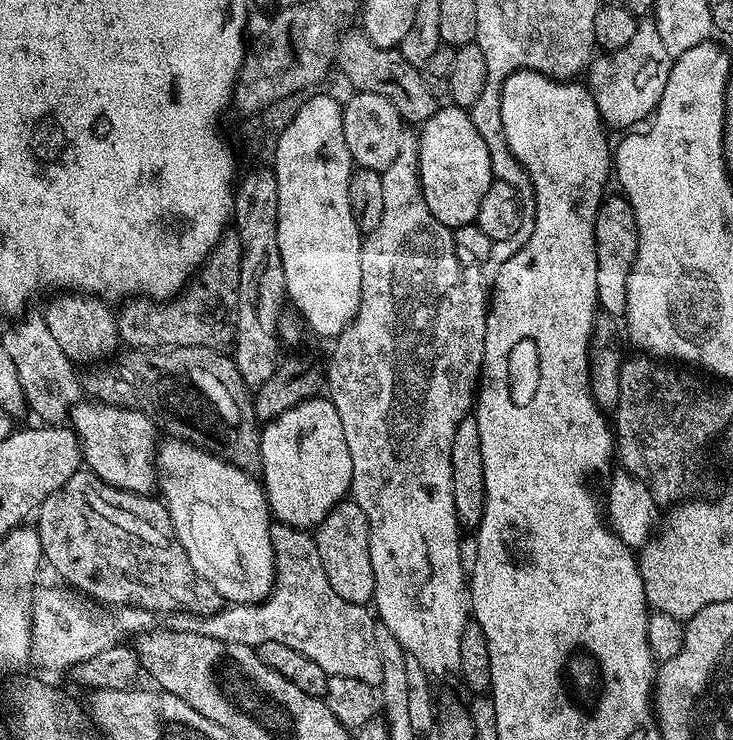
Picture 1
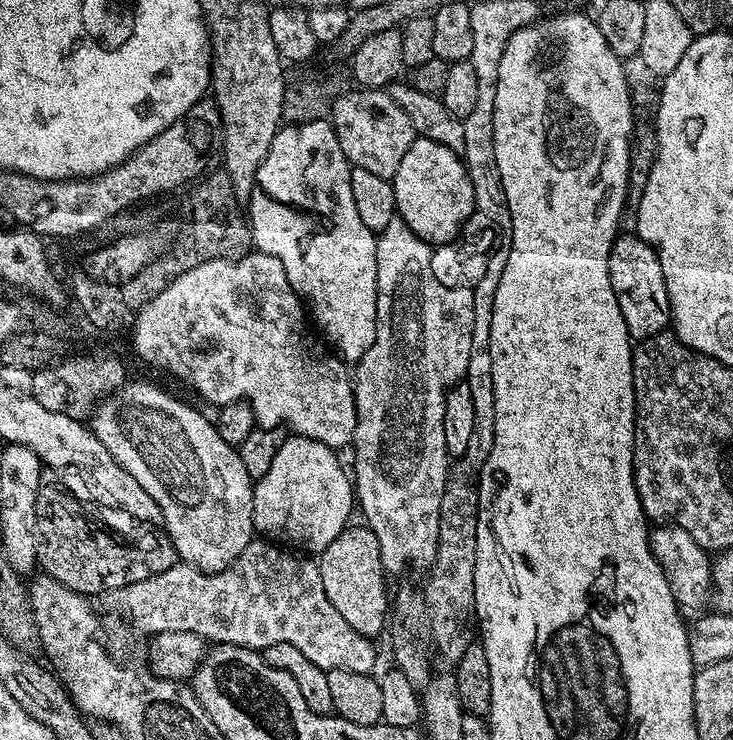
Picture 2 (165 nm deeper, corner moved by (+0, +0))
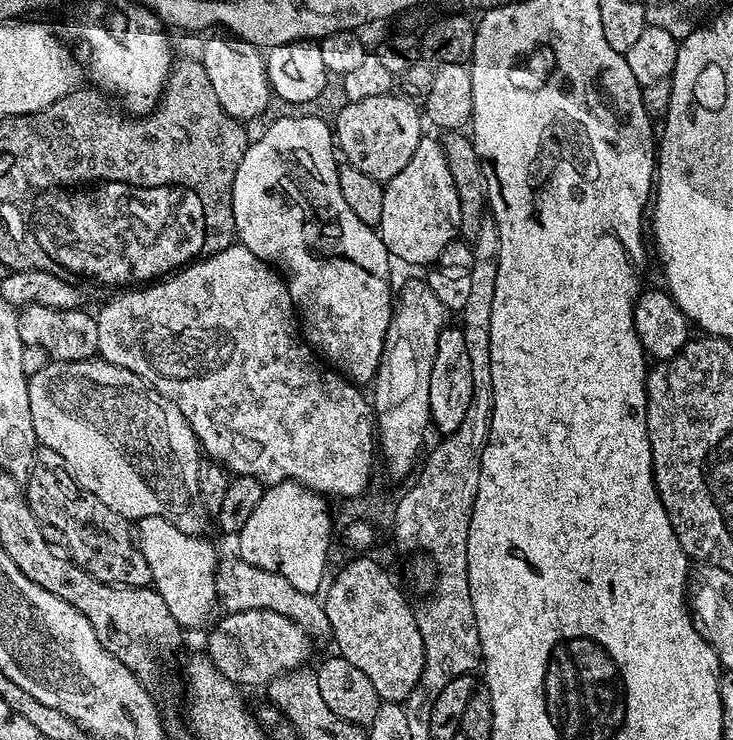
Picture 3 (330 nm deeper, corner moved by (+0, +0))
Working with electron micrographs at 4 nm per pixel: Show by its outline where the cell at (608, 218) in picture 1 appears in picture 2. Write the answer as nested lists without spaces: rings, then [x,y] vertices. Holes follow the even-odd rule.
[[[635,234],[617,235],[614,246],[610,250],[610,286],[614,286],[614,298],[618,298],[618,310],[622,310],[622,319],[626,322],[626,330],[633,341],[645,340],[651,336],[661,335],[669,327],[672,319],[670,298],[666,294],[666,282],[662,278],[662,262],[656,249]]]

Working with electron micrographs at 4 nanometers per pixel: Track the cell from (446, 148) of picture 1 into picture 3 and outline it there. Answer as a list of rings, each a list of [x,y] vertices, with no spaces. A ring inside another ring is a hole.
[[[428,134],[421,135],[418,150],[406,162],[400,173],[384,184],[382,222],[378,226],[389,257],[405,260],[408,264],[433,264],[440,259],[442,250],[457,239],[460,231],[458,190],[450,178],[444,145]]]

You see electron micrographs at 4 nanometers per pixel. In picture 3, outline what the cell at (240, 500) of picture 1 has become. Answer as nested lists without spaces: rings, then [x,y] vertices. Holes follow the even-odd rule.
[[[93,358],[52,360],[37,373],[29,375],[28,394],[30,418],[34,422],[37,441],[43,447],[45,444],[64,463],[61,464],[63,471],[72,477],[78,487],[94,494],[97,504],[129,522],[157,516],[166,518],[166,522],[191,536],[205,535],[204,527],[209,520],[206,509],[203,503],[198,502],[193,489],[184,485],[184,472],[195,473],[202,449],[178,406],[167,400],[157,388],[149,388],[147,382],[138,378],[138,374],[122,366]]]

